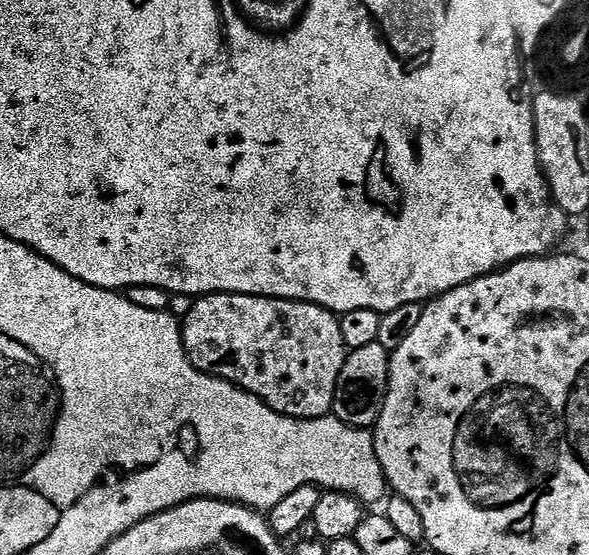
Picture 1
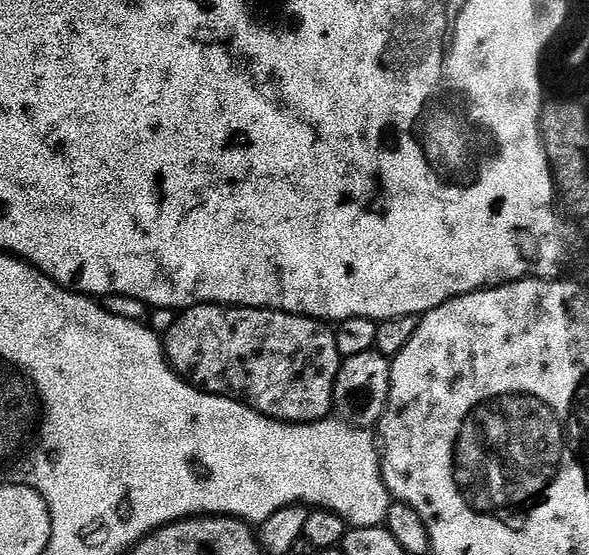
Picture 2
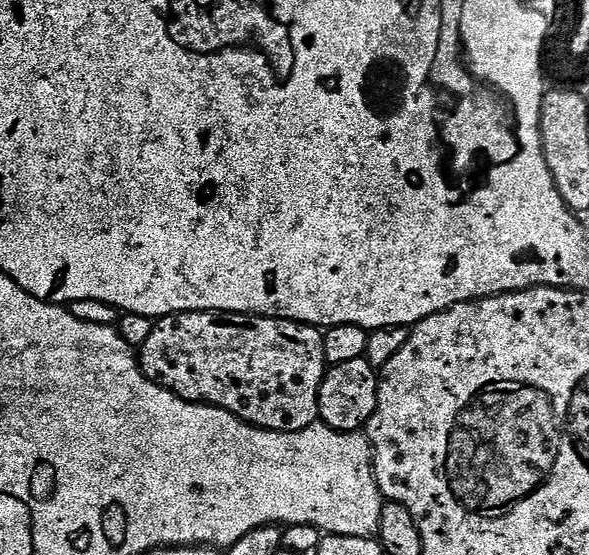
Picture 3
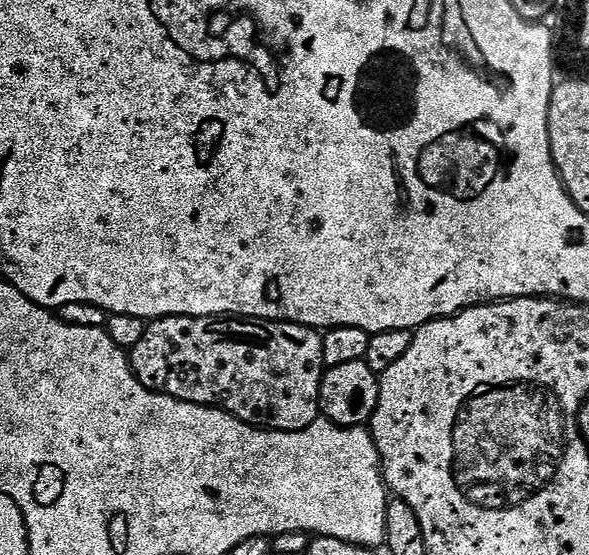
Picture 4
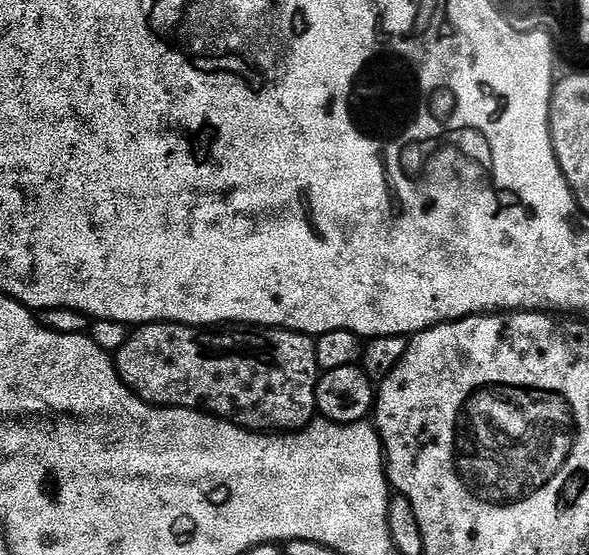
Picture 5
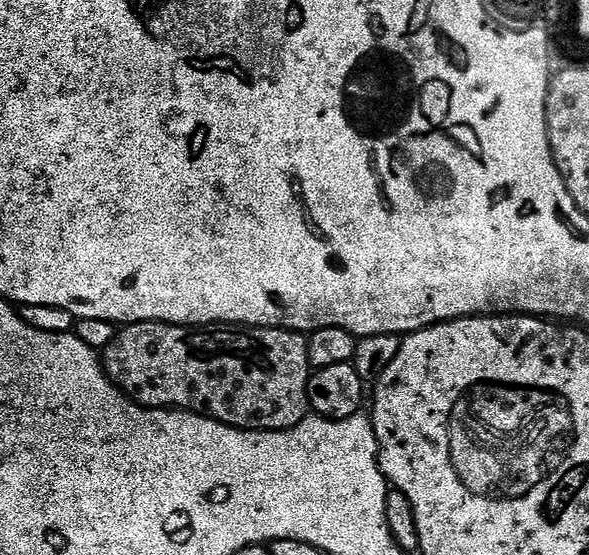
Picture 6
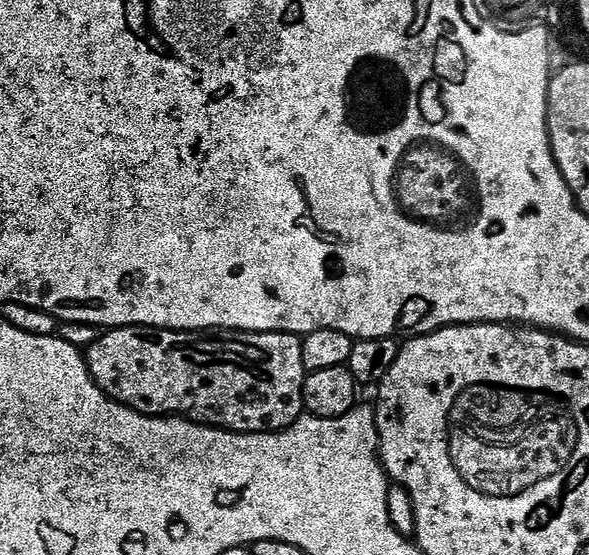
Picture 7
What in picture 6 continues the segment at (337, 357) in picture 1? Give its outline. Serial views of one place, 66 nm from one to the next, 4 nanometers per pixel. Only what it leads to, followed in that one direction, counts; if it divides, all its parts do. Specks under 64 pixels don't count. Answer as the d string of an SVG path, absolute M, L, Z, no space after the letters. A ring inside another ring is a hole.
M147 320L144 324L129 324L124 332L108 349L103 349L104 370L128 396L143 408L174 408L181 412L198 412L211 416L213 420L229 424L231 428L249 428L251 432L281 432L298 426L309 415L308 381L310 379L310 357L308 355L308 336L290 332L286 328L253 328L251 326L181 326L179 324L158 324Z

